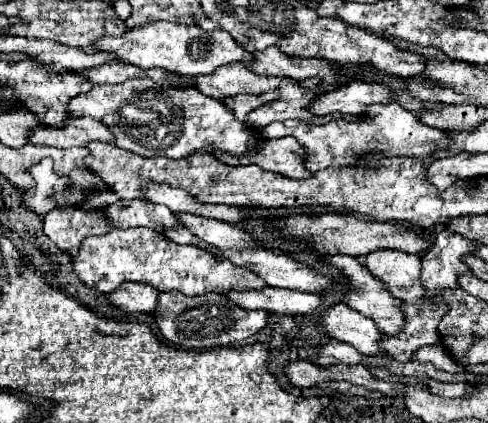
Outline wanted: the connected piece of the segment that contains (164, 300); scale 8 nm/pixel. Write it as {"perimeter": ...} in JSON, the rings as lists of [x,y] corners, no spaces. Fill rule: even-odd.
{"perimeter":[[[170,291],[170,293],[160,293],[154,317],[162,335],[170,343],[182,345],[184,349],[208,351],[208,349],[226,347],[228,343],[234,343],[234,341],[248,339],[250,335],[264,329],[268,311],[248,311],[248,309],[236,307],[236,303],[232,303],[222,293],[188,297],[188,295],[180,295],[178,291]]]}

